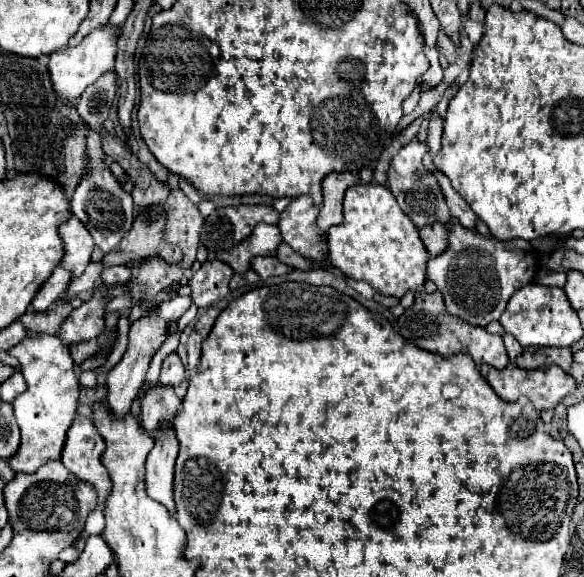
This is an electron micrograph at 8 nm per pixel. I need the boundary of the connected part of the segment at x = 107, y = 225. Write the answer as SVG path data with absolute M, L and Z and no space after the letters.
M86 125L86 129L88 129L86 131L88 133L86 135L86 169L82 173L82 179L80 179L78 187L74 189L70 209L72 209L72 215L78 221L82 221L84 227L90 231L94 243L104 253L110 253L132 227L134 201L132 201L132 195L122 189L122 183L118 181L118 177L104 163L104 159L106 159L104 145L102 145L104 135L96 129L92 129L90 125Z

